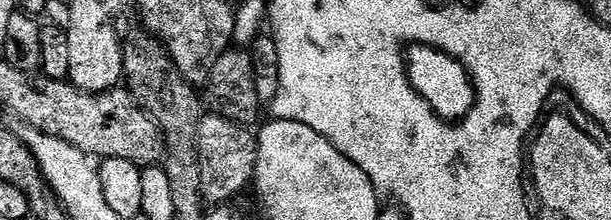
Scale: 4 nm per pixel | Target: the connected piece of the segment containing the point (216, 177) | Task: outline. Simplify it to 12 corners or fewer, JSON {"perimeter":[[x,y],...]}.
{"perimeter":[[203,114],[198,164],[203,204],[229,204],[251,186],[258,137]]}

